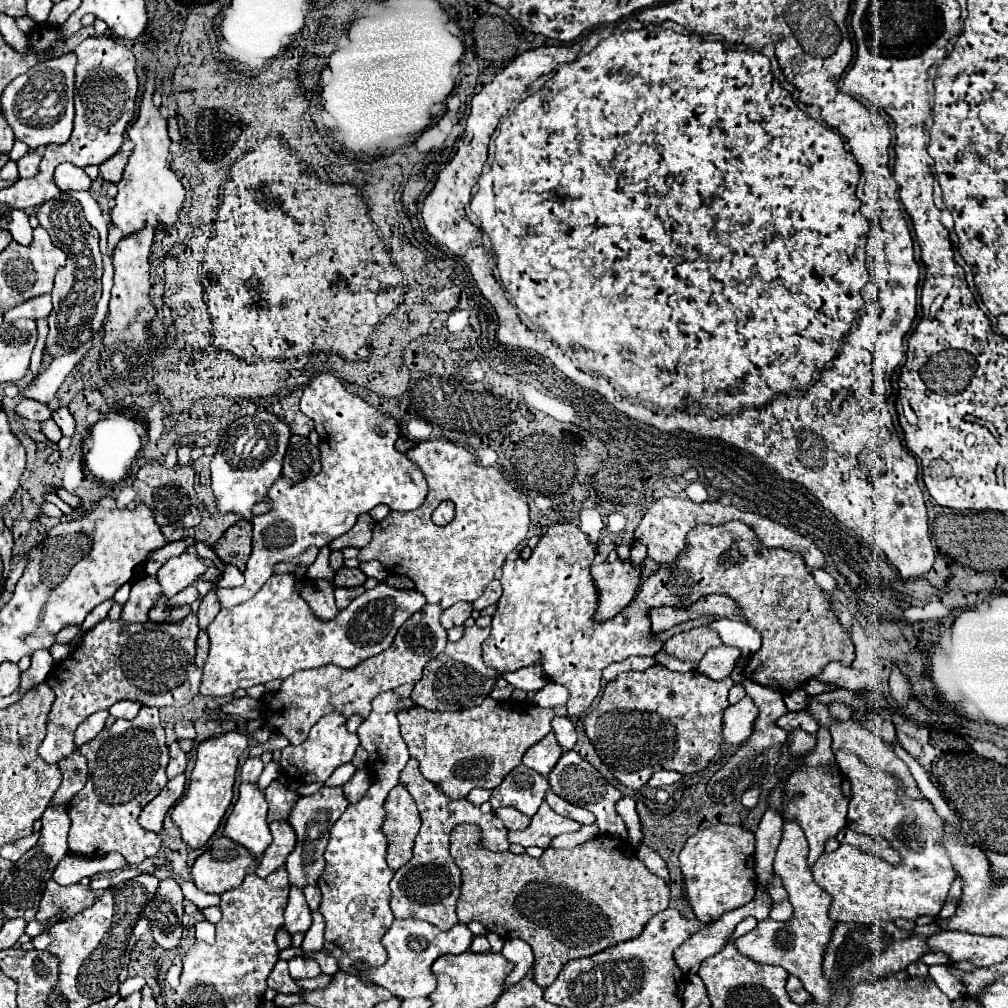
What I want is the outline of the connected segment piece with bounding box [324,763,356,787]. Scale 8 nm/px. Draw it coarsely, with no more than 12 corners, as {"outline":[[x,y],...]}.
{"outline":[[352,763],[340,765],[324,785],[344,785],[356,772]]}

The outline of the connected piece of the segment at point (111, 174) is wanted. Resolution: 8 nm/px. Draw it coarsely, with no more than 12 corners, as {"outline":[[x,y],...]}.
{"outline":[[120,149],[100,165],[100,175],[110,183],[122,179],[130,151]]}

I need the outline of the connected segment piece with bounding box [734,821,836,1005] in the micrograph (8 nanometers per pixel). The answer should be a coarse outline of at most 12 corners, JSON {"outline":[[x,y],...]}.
{"outline":[[784,821],[774,871],[794,907],[734,945],[784,967],[830,1005],[822,961],[836,925],[800,825]]}

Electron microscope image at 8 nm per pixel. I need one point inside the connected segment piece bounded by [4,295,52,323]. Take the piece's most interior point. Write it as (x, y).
(35, 308)

